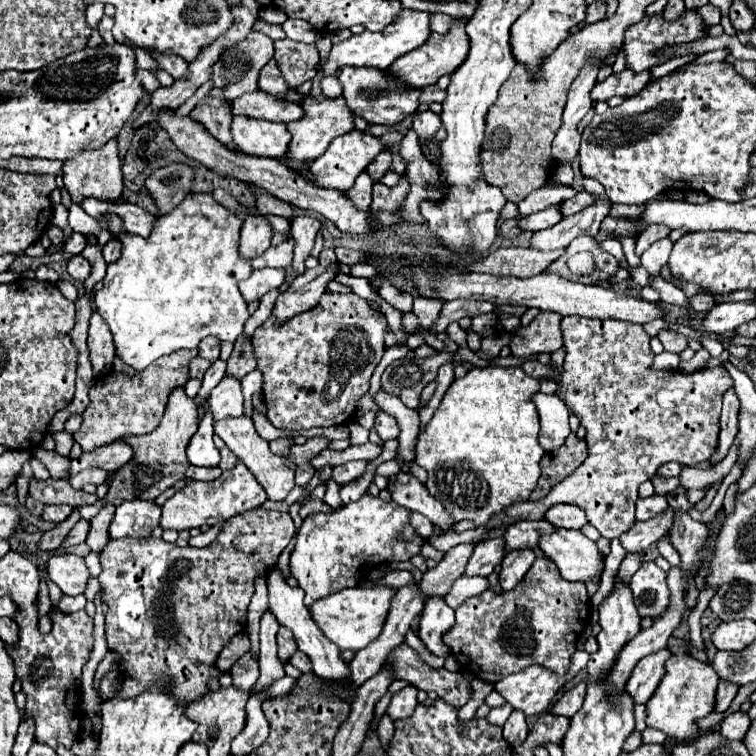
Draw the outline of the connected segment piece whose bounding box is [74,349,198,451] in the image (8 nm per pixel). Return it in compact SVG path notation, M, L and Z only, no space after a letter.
M178 349L166 357L160 357L150 369L128 377L124 373L102 373L96 377L90 389L90 405L82 413L82 427L74 433L74 439L82 445L82 451L94 451L100 445L112 443L124 435L144 435L158 427L168 395L174 387L184 387L188 381L188 363L196 357L196 349Z

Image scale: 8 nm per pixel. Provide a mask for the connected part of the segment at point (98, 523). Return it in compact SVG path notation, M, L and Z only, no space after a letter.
M106 505L94 519L90 519L90 533L88 533L86 543L90 545L94 553L100 553L106 547L106 543L110 541L108 527L110 527L112 517L114 517L114 505Z

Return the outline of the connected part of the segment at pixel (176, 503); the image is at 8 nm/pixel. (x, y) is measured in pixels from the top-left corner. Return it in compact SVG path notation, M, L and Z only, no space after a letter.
M238 461L232 471L226 471L216 481L208 481L208 483L194 481L194 483L188 483L186 487L182 487L180 491L176 491L176 495L172 495L162 505L160 527L182 531L182 529L192 529L192 527L202 527L202 525L216 525L238 513L250 511L250 509L262 505L264 501L266 501L266 491L262 489L262 485L258 485L258 481L250 473L250 469L242 461Z

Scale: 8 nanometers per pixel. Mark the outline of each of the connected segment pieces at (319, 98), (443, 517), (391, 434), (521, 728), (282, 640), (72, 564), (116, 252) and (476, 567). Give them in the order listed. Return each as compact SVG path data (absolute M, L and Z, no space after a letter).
M318 71L316 77L312 80L313 86L306 95L306 101L302 103L302 109L306 111L306 117L300 119L300 121L292 121L288 123L288 131L292 135L292 141L288 145L288 153L286 157L294 157L296 161L302 161L304 165L308 165L310 161L318 159L324 149L330 145L332 139L348 133L354 129L354 123L352 123L352 117L354 113L348 109L346 105L346 99L344 97L338 97L338 99L330 99L330 97L324 97L322 91L320 91L320 80L323 78L323 73Z
M400 471L398 475L394 475L394 481L388 483L388 491L392 493L392 501L406 509L426 515L434 525L440 525L444 531L454 527L454 521L448 517L448 513L444 513L442 505L414 475Z
M382 411L376 413L376 431L378 431L378 435L382 437L382 441L388 441L388 439L398 437L396 427L394 427L394 423L392 423L392 417L390 417L388 413L382 413Z
M514 711L510 715L510 719L504 725L504 737L506 741L516 747L520 743L524 743L524 739L528 737L528 727L526 727L526 717L520 711Z
M280 627L280 631L278 631L278 659L280 659L282 663L288 663L290 657L292 657L292 653L294 653L296 649L298 649L298 647L296 647L296 641L294 641L290 629Z
M72 553L52 555L46 565L48 577L62 589L64 595L80 595L84 593L86 581L90 577L84 559Z
M110 239L110 241L104 245L102 253L104 253L104 259L106 259L108 263L112 263L112 261L116 261L116 259L120 257L120 253L122 253L122 243L120 243L118 239Z
M502 537L480 541L474 547L474 553L472 553L470 561L468 561L466 573L468 575L484 575L484 577L488 577L494 571L494 567L498 563L502 563L504 555L506 555L506 545L502 545Z

